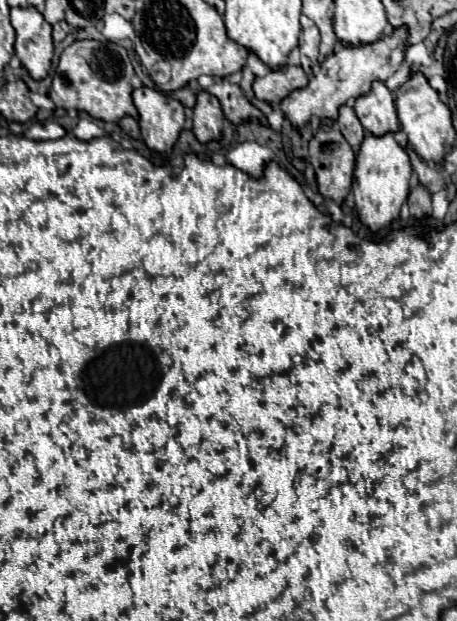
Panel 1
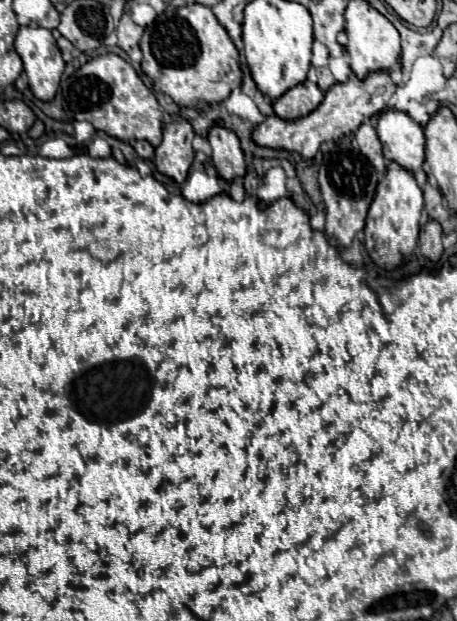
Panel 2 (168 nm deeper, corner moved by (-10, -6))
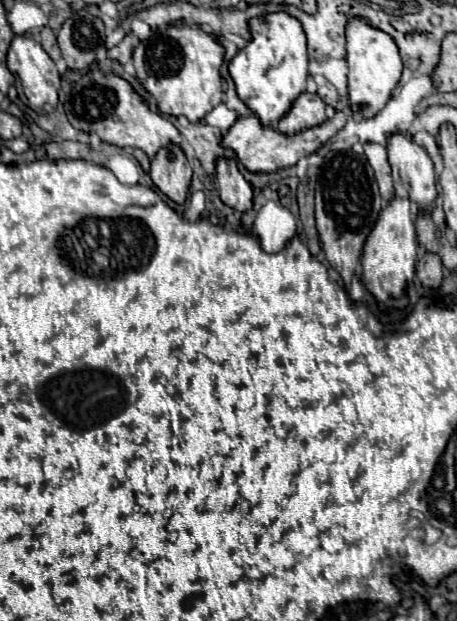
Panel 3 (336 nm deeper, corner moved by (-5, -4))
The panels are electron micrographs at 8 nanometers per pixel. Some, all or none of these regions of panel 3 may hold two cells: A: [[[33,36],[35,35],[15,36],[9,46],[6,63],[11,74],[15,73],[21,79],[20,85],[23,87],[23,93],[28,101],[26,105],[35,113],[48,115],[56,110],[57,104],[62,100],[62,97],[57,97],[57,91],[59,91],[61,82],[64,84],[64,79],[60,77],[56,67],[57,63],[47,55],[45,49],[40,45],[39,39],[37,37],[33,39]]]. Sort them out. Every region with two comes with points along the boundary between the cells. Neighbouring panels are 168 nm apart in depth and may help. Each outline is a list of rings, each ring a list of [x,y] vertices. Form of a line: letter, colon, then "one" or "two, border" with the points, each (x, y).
A: one

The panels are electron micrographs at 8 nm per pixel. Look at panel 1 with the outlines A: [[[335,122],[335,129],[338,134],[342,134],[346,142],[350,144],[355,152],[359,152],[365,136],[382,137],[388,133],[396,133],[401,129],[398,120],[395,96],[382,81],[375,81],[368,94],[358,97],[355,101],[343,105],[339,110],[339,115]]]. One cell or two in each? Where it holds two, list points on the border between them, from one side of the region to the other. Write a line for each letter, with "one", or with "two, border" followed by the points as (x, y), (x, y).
A: two, border (352, 104), (358, 120), (365, 135)

